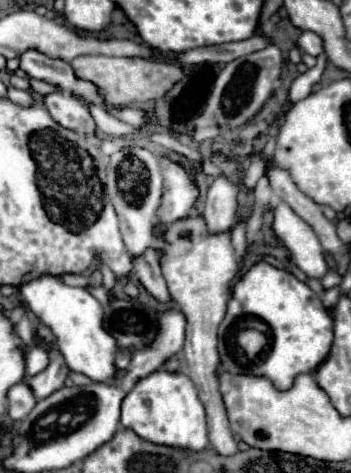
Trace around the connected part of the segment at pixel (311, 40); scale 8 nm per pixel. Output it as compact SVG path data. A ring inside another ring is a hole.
M303 31L303 33L299 35L299 39L297 39L297 45L301 47L301 51L305 51L305 53L309 53L309 55L315 55L315 57L323 51L323 41L321 41L321 37L319 37L317 33L313 33L313 31Z

